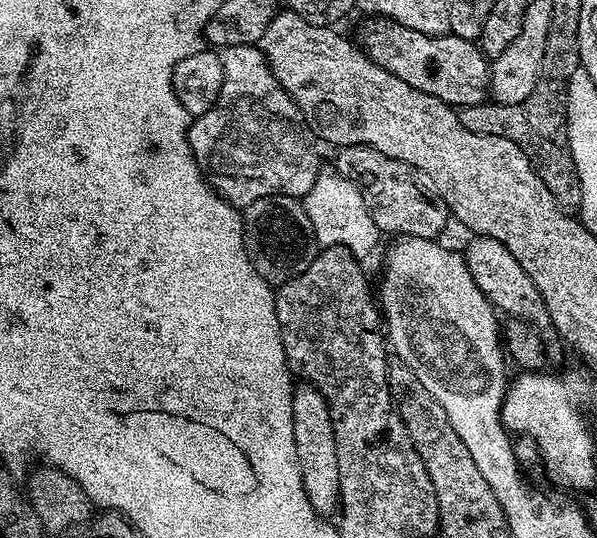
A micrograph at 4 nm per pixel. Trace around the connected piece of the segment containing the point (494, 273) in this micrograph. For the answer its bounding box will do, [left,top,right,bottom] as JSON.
[463,234,563,360]

